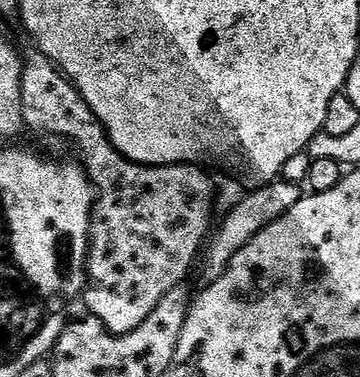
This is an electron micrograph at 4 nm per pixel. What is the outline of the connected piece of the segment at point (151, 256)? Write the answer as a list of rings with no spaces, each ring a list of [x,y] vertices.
[[[35,49],[25,50],[23,59],[21,101],[25,128],[48,139],[69,139],[76,150],[79,166],[84,168],[88,182],[94,188],[92,217],[88,225],[86,286],[82,292],[82,300],[88,306],[87,314],[102,321],[110,333],[125,335],[138,329],[138,325],[154,313],[158,301],[162,301],[170,289],[185,282],[184,278],[192,262],[195,259],[197,262],[213,226],[212,202],[216,199],[216,187],[207,175],[209,172],[200,165],[171,163],[169,167],[147,167],[145,163],[130,161],[112,144],[90,105],[86,105],[82,93],[78,93],[59,67]]]

